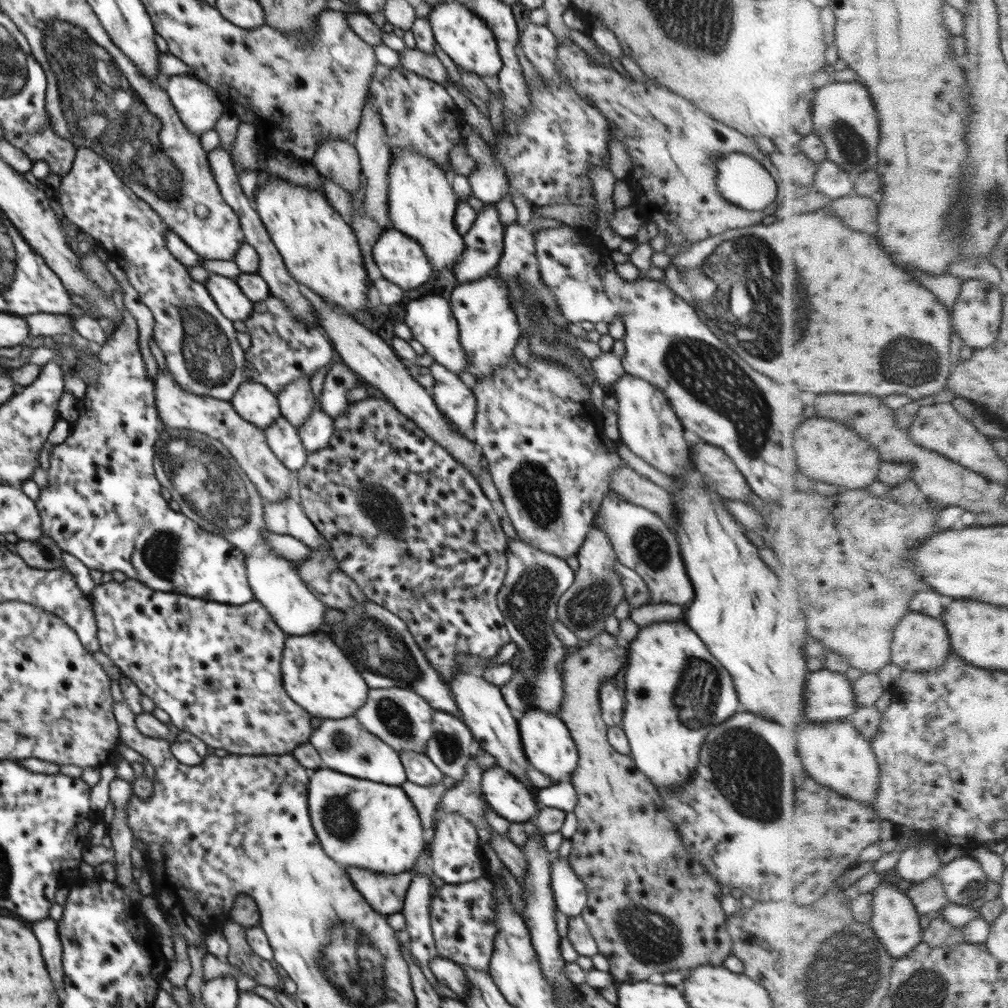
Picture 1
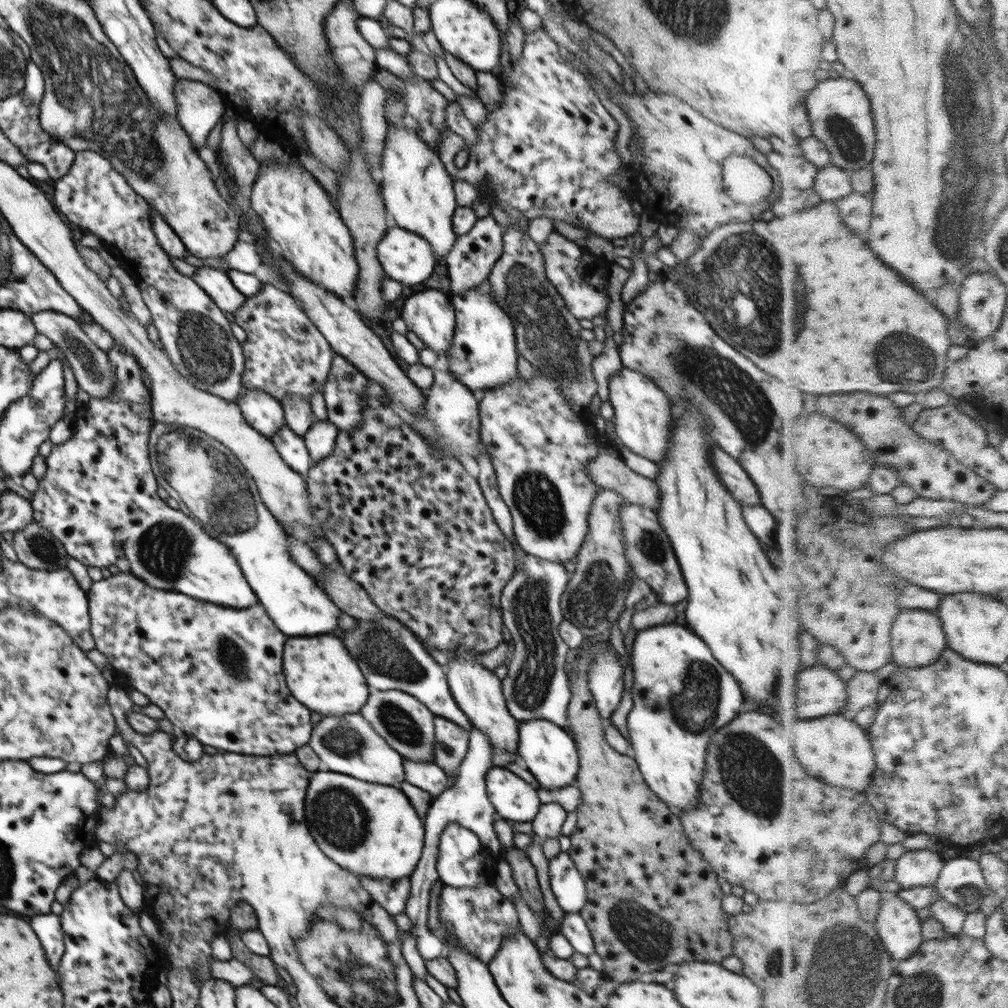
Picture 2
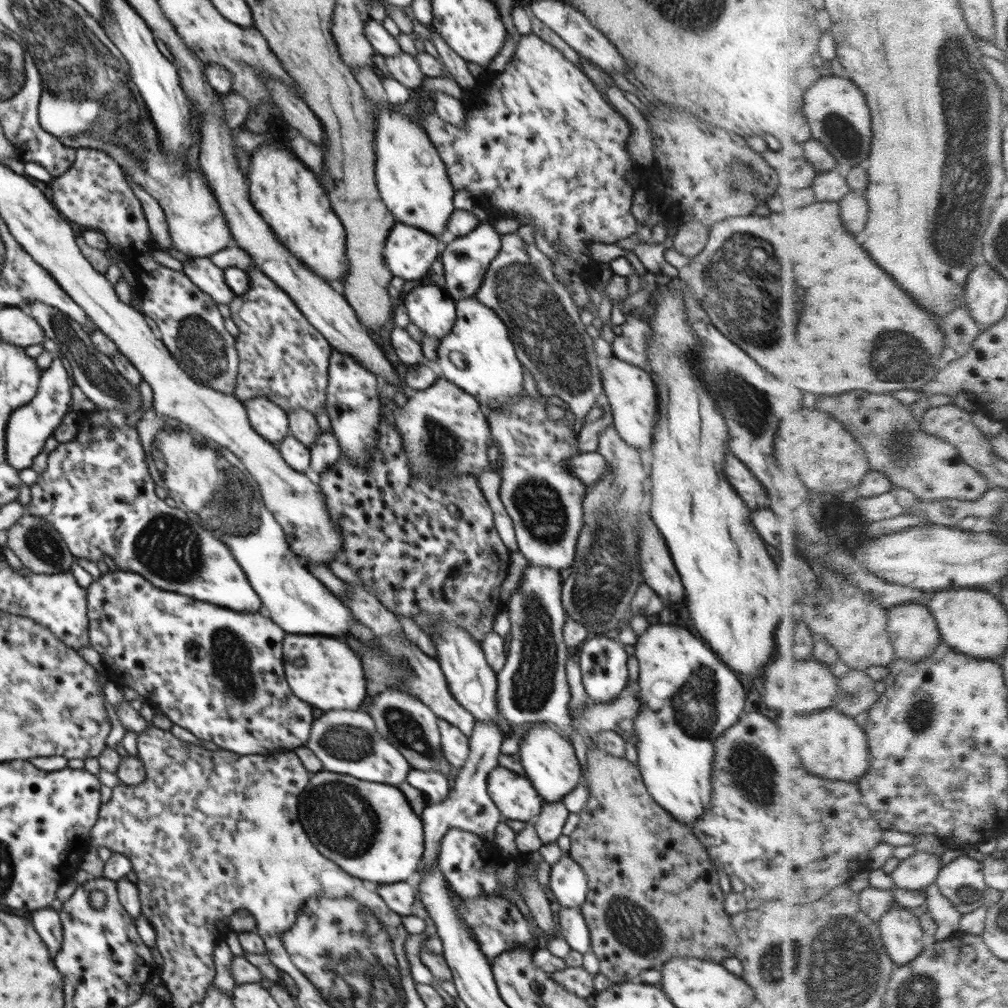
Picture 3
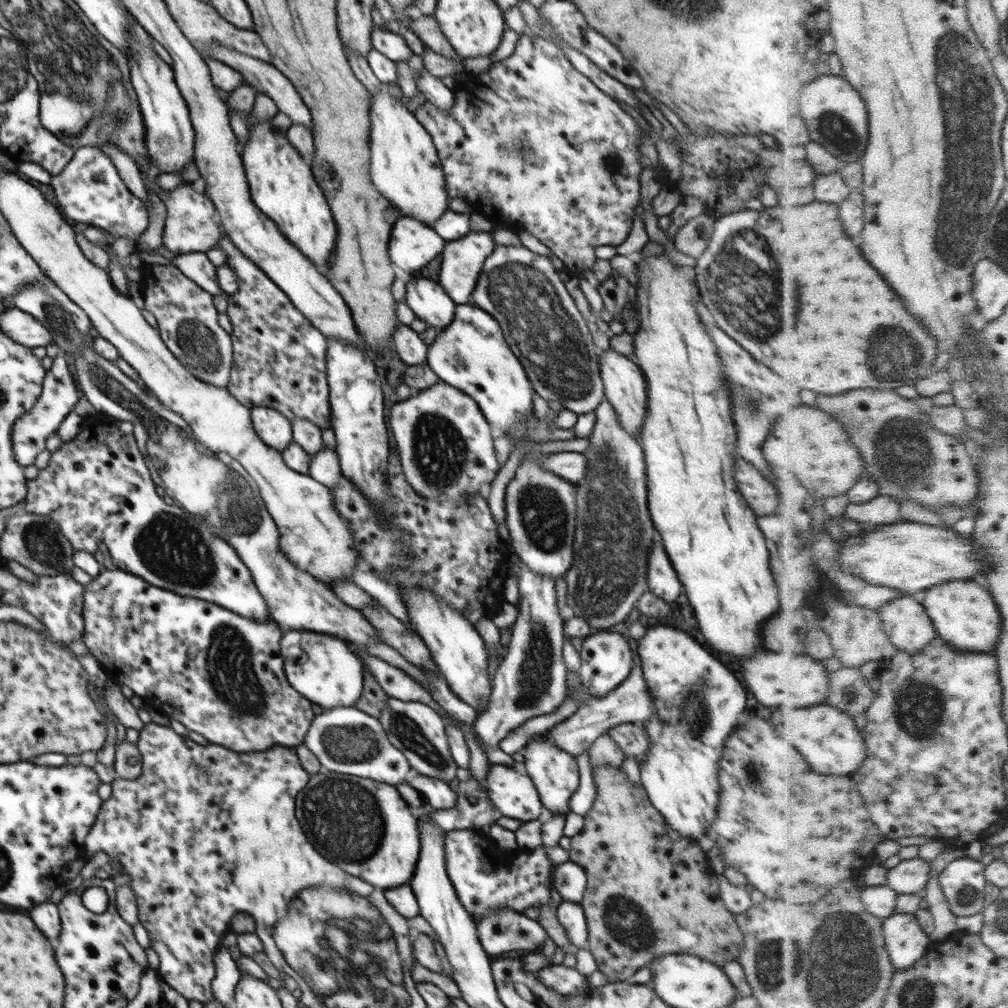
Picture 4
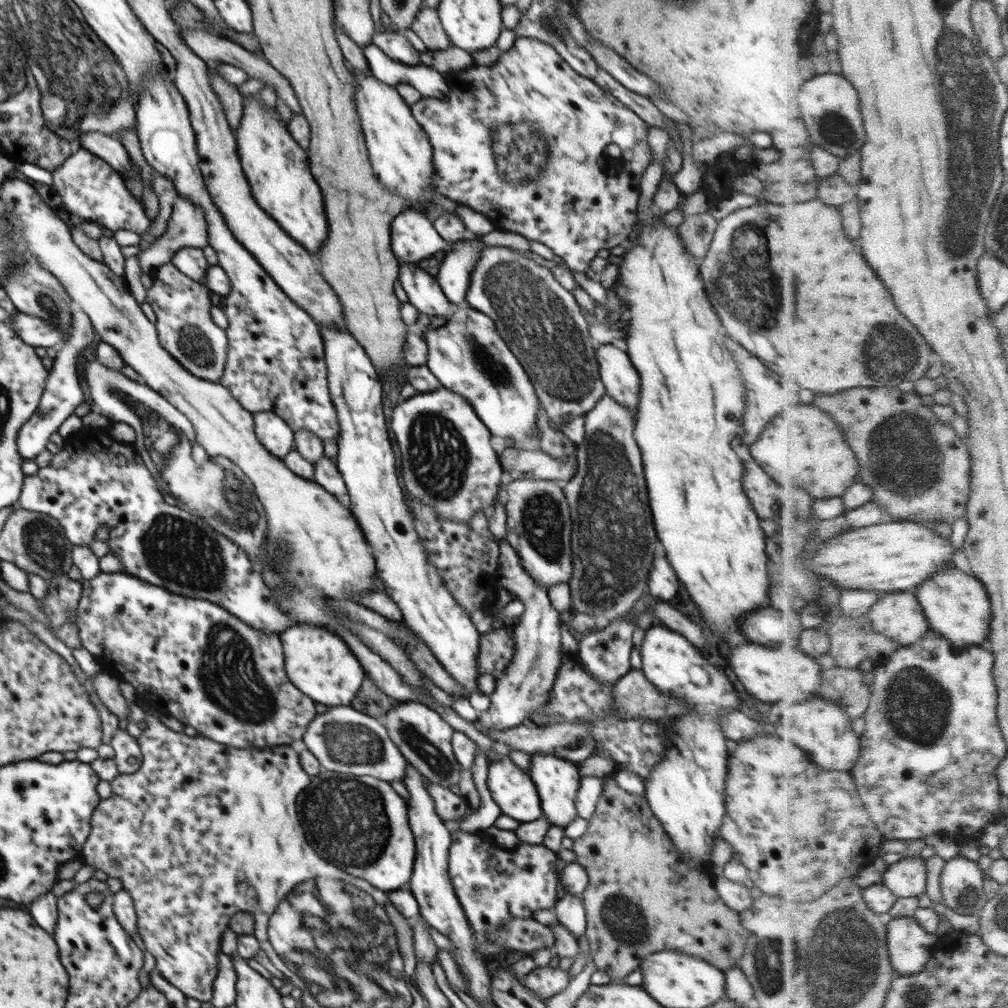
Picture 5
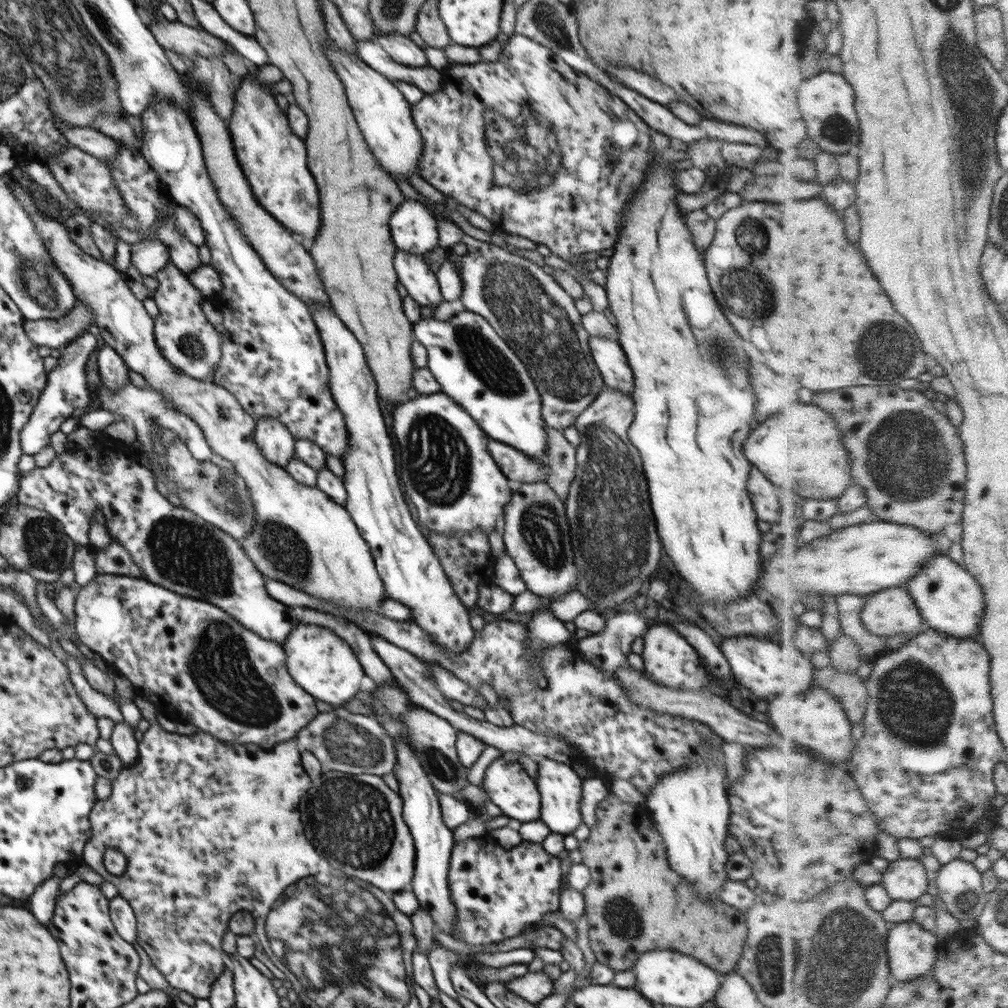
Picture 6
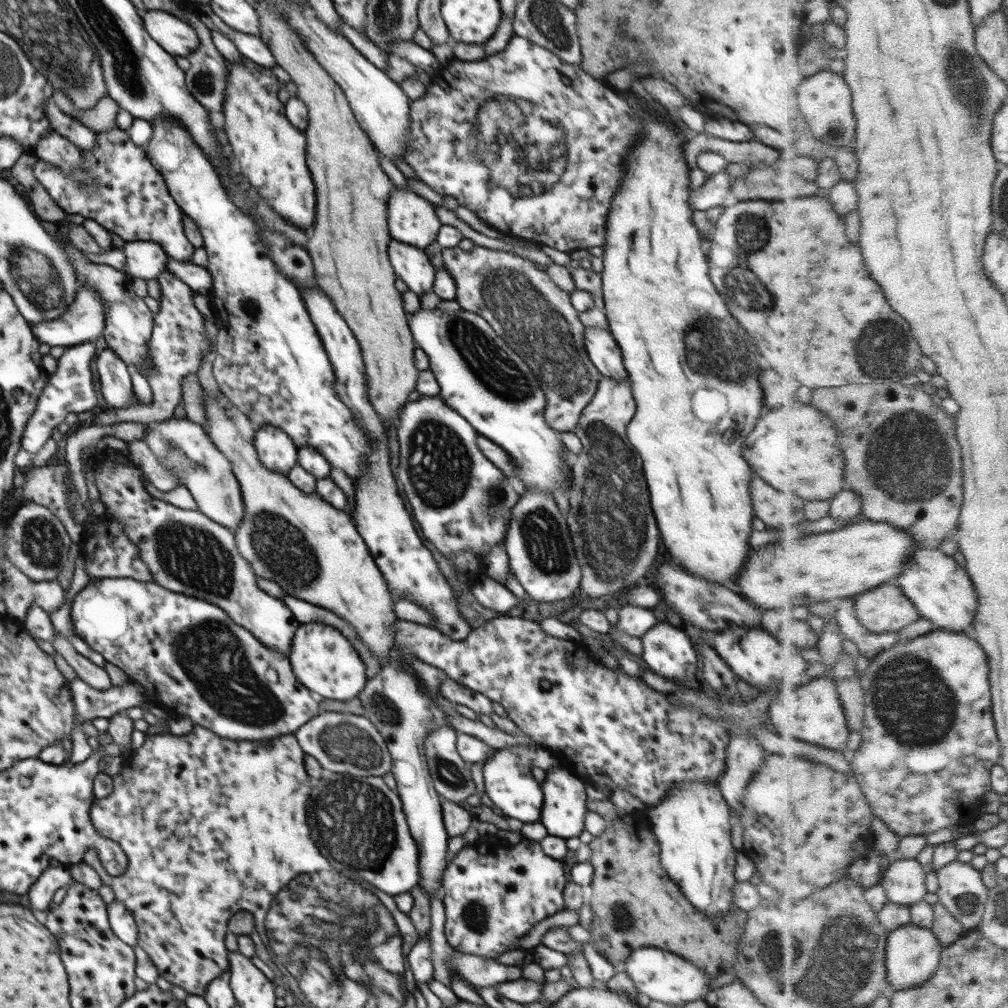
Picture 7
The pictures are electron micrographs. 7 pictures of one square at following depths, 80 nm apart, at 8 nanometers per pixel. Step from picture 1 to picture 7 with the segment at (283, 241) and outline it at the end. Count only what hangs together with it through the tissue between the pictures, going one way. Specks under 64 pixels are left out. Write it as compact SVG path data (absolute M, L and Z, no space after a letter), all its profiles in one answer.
M250 61L227 62L229 64L228 84L225 92L225 133L229 140L230 154L238 166L246 182L252 190L270 205L270 209L278 213L284 221L301 228L306 232L315 223L316 217L316 189L307 165L305 131L296 128L285 115L284 105L277 96L280 88L284 86L268 67Z

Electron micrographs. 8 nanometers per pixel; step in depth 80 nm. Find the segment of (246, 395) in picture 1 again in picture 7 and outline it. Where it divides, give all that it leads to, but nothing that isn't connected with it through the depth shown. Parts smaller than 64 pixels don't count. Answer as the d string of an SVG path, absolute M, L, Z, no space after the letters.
M266 425L256 429L253 438L256 456L268 470L286 475L296 464L298 447L281 428Z

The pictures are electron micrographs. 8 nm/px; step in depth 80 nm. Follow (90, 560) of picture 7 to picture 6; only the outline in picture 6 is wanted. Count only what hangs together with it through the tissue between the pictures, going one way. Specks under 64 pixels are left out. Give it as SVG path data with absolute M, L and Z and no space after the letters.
M115 538L106 549L96 549L90 546L91 553L94 555L96 572L107 575L122 575L143 578L142 571L135 565L135 562L127 554L127 550L117 543Z

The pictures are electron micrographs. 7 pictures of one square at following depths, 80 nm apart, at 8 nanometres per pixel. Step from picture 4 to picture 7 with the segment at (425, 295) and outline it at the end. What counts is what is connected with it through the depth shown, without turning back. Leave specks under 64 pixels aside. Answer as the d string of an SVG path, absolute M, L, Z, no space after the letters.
M390 238L388 254L397 278L401 278L414 294L433 292L434 267L424 250Z

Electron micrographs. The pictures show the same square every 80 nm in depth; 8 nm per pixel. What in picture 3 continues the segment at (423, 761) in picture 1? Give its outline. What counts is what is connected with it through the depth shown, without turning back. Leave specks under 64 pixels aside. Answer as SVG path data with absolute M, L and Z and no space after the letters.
M411 767L405 781L420 790L428 798L429 805L440 804L450 794L446 775L438 770L425 771Z

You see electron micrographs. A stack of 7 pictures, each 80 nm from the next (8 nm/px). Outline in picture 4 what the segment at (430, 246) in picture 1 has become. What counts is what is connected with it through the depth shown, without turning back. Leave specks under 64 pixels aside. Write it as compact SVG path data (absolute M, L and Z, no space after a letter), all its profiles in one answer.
M387 86L370 94L371 180L382 197L400 213L432 227L449 210L446 180L436 147L428 131L408 111L402 101L392 97Z

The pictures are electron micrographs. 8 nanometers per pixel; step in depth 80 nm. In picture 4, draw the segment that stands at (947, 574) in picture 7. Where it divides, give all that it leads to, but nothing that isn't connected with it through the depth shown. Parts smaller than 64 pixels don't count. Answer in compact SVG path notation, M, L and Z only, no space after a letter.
M973 579L953 580L933 586L921 597L930 616L933 616L940 636L954 648L996 653L1002 635L1005 634L1003 629L1005 618L1001 613L1001 605L990 589L986 590Z

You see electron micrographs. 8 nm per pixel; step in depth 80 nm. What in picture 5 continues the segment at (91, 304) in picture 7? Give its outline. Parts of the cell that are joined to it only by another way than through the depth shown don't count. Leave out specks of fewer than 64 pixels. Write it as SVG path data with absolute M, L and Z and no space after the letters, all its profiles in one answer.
M19 311L14 316L14 322L12 322L11 327L17 333L18 338L33 347L58 348L64 344L63 332L58 330L57 326Z

